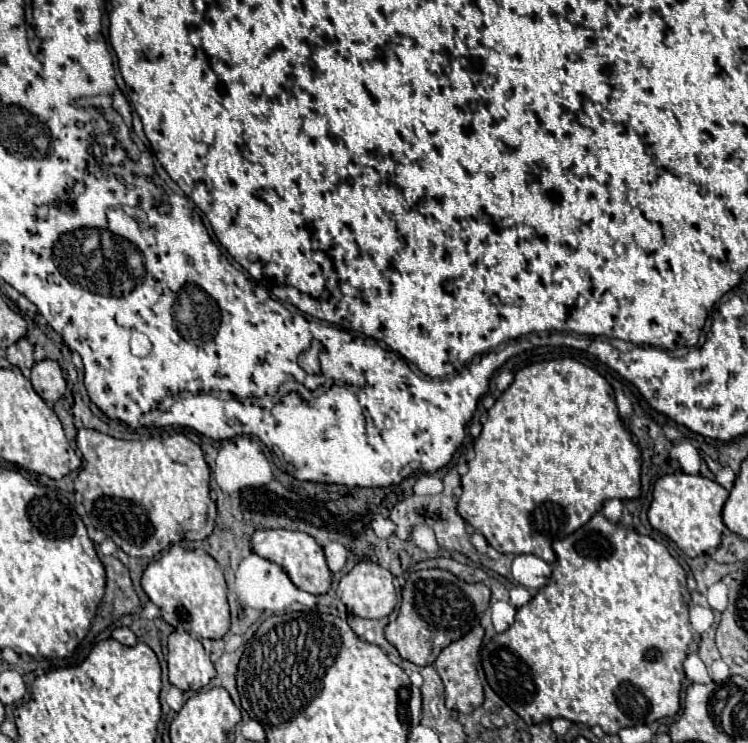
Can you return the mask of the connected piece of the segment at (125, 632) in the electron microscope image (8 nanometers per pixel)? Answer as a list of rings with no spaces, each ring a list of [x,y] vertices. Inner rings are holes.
[[[117,627],[113,631],[113,639],[117,639],[123,645],[129,645],[129,647],[133,647],[137,643],[137,637],[133,635],[133,631],[129,627]]]

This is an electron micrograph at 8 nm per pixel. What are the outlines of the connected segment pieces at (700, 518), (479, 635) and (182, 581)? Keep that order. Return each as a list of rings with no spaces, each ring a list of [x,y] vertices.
[[[687,473],[665,475],[655,483],[653,503],[649,507],[649,523],[653,529],[671,537],[687,557],[697,557],[721,545],[721,535],[725,529],[721,509],[727,497],[729,491],[707,477]]]
[[[475,625],[467,635],[453,641],[451,645],[447,645],[435,659],[433,667],[437,669],[437,673],[443,679],[447,709],[455,709],[459,713],[471,713],[473,709],[477,709],[483,703],[483,687],[477,677],[477,659],[479,659],[481,641],[483,641],[483,627]]]
[[[173,545],[162,553],[161,559],[147,565],[141,577],[141,587],[151,603],[161,609],[163,619],[175,629],[207,639],[221,639],[229,631],[225,577],[219,563],[205,551],[189,551],[181,545]]]

